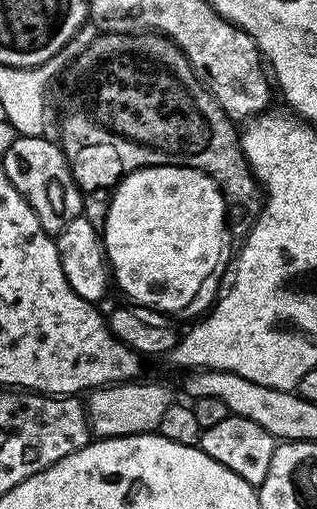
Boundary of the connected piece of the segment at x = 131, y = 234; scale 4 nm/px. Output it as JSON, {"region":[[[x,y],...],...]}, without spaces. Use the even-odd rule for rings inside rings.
{"region":[[[154,165],[125,175],[110,197],[104,226],[102,222],[102,241],[115,285],[117,282],[127,299],[137,305],[150,306],[170,316],[183,312],[196,302],[198,292],[217,268],[224,250],[228,202],[223,190],[204,170],[192,166]]]}

